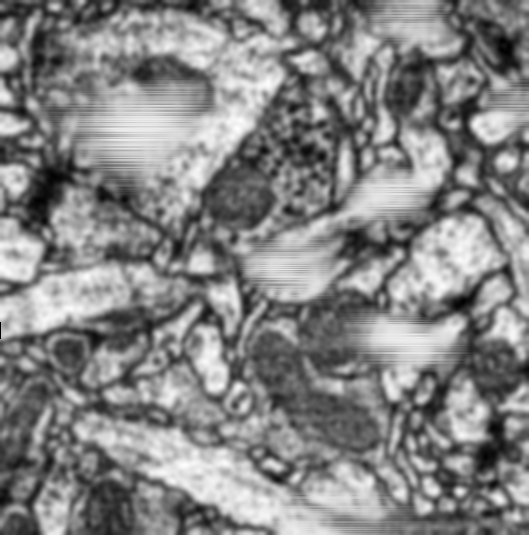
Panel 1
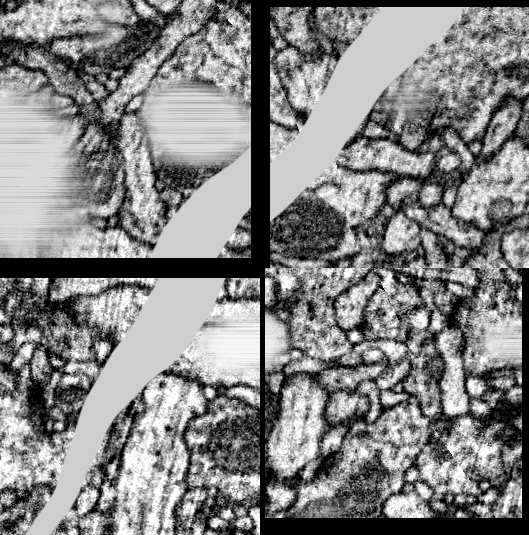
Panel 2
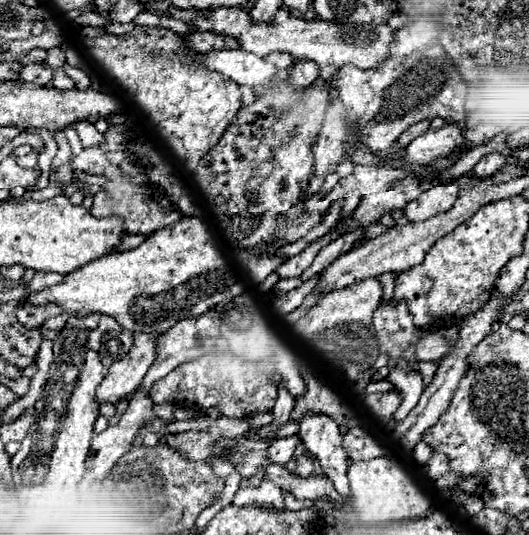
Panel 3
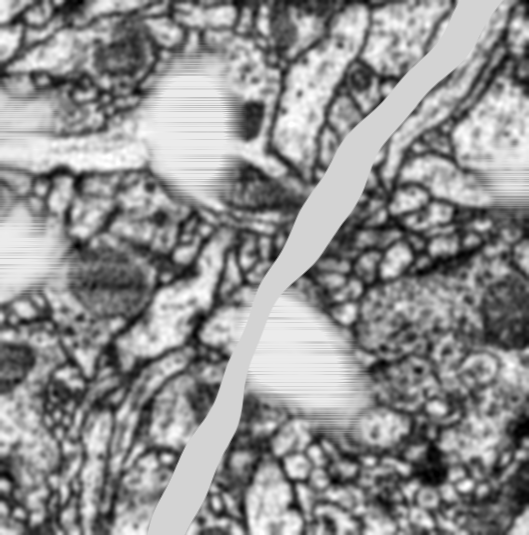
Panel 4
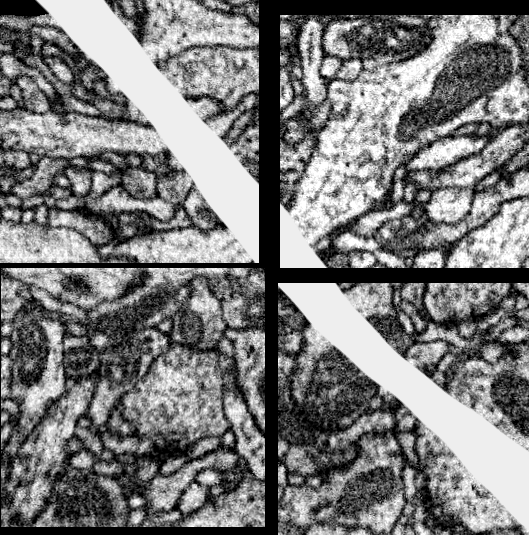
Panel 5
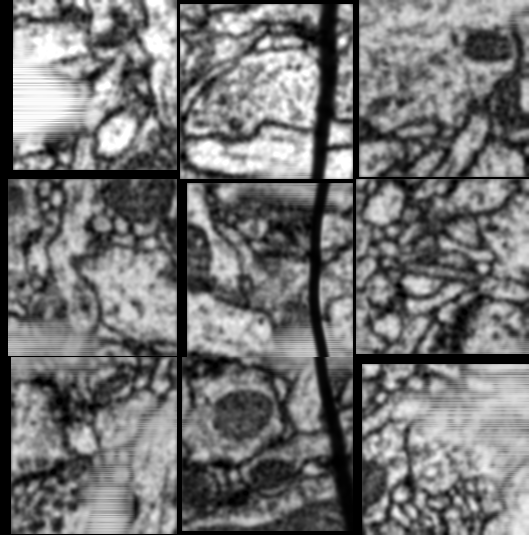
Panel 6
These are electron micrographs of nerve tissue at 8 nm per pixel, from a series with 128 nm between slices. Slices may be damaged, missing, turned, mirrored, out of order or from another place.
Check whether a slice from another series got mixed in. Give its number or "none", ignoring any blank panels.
none

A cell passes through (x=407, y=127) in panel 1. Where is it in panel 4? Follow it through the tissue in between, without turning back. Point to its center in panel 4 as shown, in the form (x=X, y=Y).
(x=396, y=259)

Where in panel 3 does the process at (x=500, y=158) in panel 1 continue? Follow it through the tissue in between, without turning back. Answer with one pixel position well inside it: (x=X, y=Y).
(x=490, y=165)

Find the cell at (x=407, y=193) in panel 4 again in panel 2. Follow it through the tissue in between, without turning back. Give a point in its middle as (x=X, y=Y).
(x=430, y=194)

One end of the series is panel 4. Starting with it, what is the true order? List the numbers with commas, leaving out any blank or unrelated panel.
4, 2, 6, 5, 3, 1

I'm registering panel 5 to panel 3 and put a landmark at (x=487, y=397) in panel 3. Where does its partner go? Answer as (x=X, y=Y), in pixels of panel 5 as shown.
(x=506, y=392)

